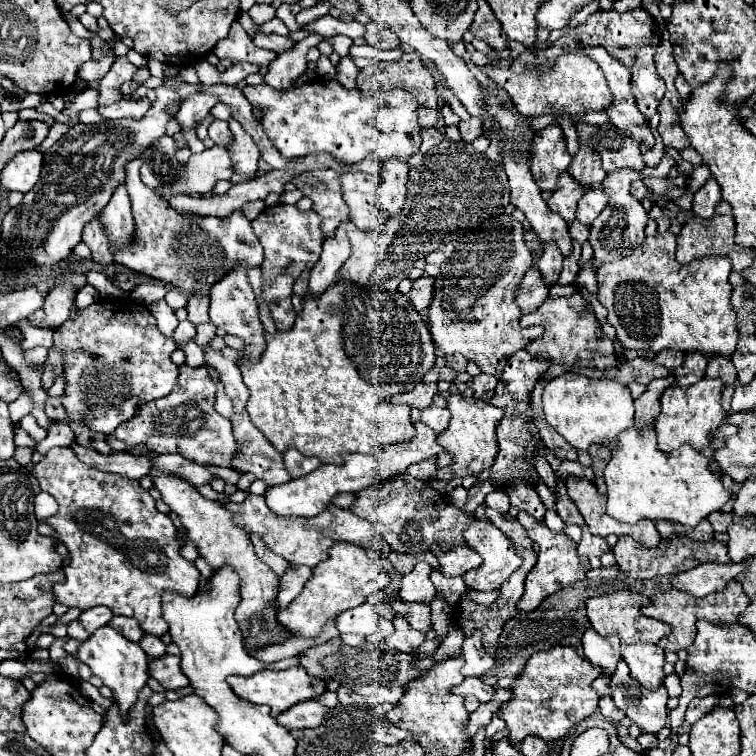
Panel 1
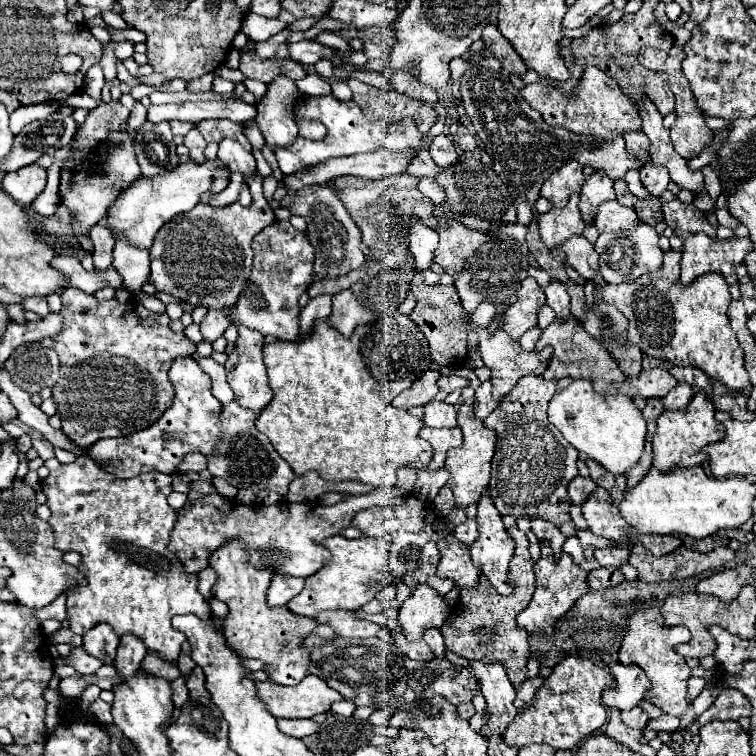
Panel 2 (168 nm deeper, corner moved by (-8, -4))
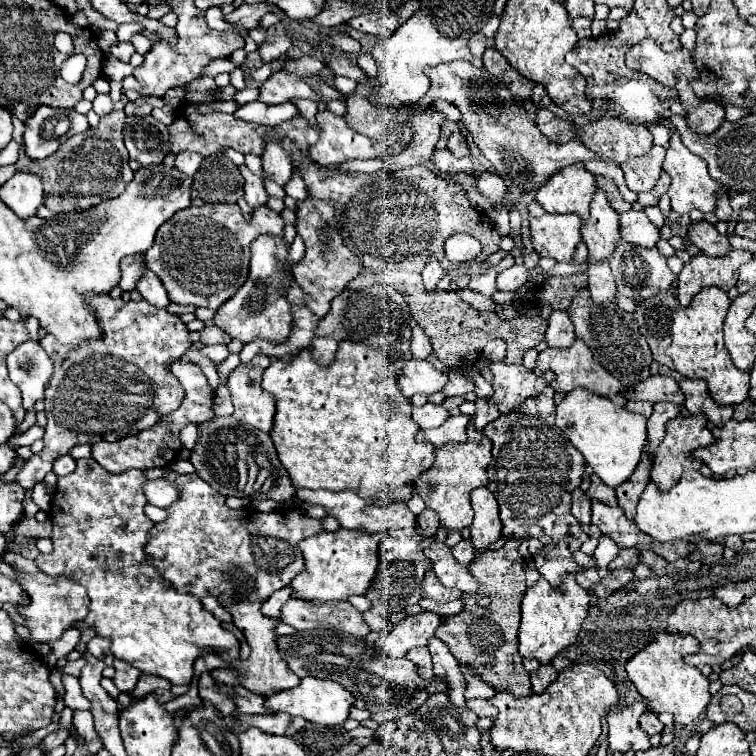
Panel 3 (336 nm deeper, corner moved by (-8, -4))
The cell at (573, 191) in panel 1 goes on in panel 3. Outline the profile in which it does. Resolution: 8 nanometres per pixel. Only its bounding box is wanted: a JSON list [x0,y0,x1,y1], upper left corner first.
[531,214,581,262]

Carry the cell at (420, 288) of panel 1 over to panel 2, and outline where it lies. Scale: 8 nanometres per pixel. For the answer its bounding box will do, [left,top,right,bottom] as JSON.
[409,274,467,366]

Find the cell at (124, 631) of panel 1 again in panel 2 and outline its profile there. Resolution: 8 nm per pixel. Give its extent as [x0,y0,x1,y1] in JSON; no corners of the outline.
[115,634,147,676]

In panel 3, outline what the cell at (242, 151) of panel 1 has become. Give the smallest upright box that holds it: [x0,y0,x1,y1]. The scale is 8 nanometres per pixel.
[145,204,283,310]

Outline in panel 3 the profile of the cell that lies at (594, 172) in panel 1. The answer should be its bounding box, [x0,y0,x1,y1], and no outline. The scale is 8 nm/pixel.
[581,190,621,262]

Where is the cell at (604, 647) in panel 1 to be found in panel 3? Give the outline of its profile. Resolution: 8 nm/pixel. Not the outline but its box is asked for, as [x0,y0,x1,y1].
[607,700,651,752]

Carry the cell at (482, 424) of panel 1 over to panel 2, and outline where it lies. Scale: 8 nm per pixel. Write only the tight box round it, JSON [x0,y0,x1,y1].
[445,404,495,508]

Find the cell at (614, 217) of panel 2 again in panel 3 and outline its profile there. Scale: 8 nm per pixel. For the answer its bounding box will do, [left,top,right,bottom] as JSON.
[619,210,661,248]

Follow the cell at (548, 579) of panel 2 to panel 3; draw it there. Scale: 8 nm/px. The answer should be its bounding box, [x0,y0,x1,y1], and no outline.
[519,576,591,664]

